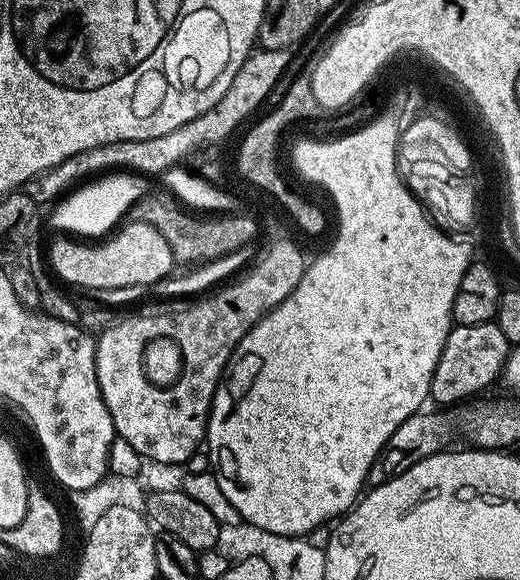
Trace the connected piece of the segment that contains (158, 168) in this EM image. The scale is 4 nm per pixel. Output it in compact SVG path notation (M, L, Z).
M260 48L249 54L242 68L238 68L231 82L227 83L224 95L217 101L216 114L208 118L208 126L200 126L200 122L194 118L184 126L174 128L172 132L166 132L164 136L102 144L98 148L78 152L77 155L70 156L57 166L29 179L22 187L23 193L28 194L30 200L37 204L43 204L43 202L52 204L63 198L73 188L79 187L85 180L103 175L105 172L124 172L130 169L144 176L147 176L146 174L163 175L165 171L171 170L181 160L189 157L184 152L184 134L204 134L204 130L208 130L208 134L223 134L227 139L239 122L247 120L248 114L254 113L260 105L263 107L267 103L268 93L278 84L280 78L285 77L289 59L289 55L283 50Z

